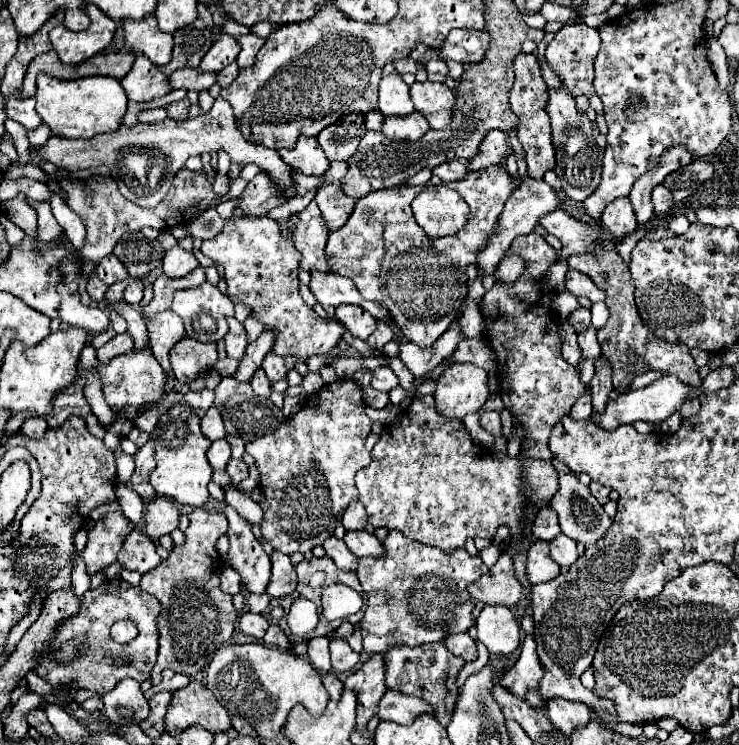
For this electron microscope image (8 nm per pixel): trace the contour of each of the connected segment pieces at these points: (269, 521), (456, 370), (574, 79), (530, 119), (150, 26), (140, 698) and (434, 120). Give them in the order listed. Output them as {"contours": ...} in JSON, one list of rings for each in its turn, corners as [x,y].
{"contours":[[[[338,380],[334,384],[322,386],[316,394],[312,394],[304,402],[300,412],[284,420],[274,434],[246,444],[246,452],[254,456],[260,470],[260,490],[268,502],[268,510],[264,512],[260,530],[264,540],[270,542],[274,550],[280,550],[284,554],[312,552],[314,546],[322,544],[334,534],[334,528],[340,524],[340,516],[346,506],[358,500],[354,474],[360,468],[368,466],[372,460],[370,452],[366,452],[364,448],[366,436],[372,430],[372,420],[366,416],[364,408],[366,404],[360,386],[352,380]]],[[[466,362],[452,364],[438,380],[434,400],[436,410],[444,418],[464,418],[466,414],[478,412],[488,400],[488,374],[486,370]]],[[[580,22],[580,24],[564,26],[562,30],[556,32],[556,38],[546,48],[546,60],[548,60],[550,68],[560,76],[560,80],[570,88],[570,92],[574,96],[580,96],[580,94],[590,96],[590,94],[594,94],[592,58],[598,54],[598,50],[600,50],[598,32],[590,26],[586,26],[584,22]]],[[[520,52],[514,58],[514,72],[516,72],[516,80],[514,80],[514,88],[510,92],[510,106],[516,112],[516,116],[520,118],[518,140],[520,140],[522,148],[524,148],[524,154],[526,154],[528,174],[534,180],[542,180],[544,172],[554,168],[554,148],[552,148],[552,140],[550,140],[550,118],[544,112],[546,102],[548,102],[546,82],[542,80],[538,58],[534,54]]],[[[152,14],[144,16],[140,22],[124,20],[122,24],[124,24],[126,42],[134,48],[134,52],[144,54],[156,66],[164,66],[170,60],[172,34],[162,32]]],[[[124,678],[122,682],[118,682],[116,688],[102,698],[102,702],[104,714],[118,728],[140,724],[142,720],[148,718],[150,712],[148,700],[144,698],[140,684],[132,678]]],[[[414,82],[410,88],[416,110],[428,120],[430,128],[442,130],[452,120],[452,108],[456,104],[454,92],[446,84],[438,82]]]]}

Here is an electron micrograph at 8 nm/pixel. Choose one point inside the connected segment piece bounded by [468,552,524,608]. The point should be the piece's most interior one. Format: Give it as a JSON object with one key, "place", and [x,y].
{"place":[499,586]}

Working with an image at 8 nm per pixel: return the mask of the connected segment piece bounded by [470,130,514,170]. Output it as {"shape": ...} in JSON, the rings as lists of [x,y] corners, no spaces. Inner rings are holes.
{"shape":[[[490,130],[480,144],[480,154],[470,160],[470,170],[484,170],[484,166],[502,164],[512,152],[514,150],[508,144],[508,134],[500,130]]]}

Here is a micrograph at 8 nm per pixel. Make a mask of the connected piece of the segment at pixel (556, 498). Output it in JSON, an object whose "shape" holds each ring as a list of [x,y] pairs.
{"shape":[[[558,472],[558,482],[560,482],[558,492],[548,502],[548,508],[552,508],[558,514],[560,528],[568,538],[572,538],[576,542],[582,542],[582,544],[594,544],[608,530],[608,526],[612,522],[610,516],[604,512],[604,508],[590,494],[588,486],[582,484],[574,472]]]}

